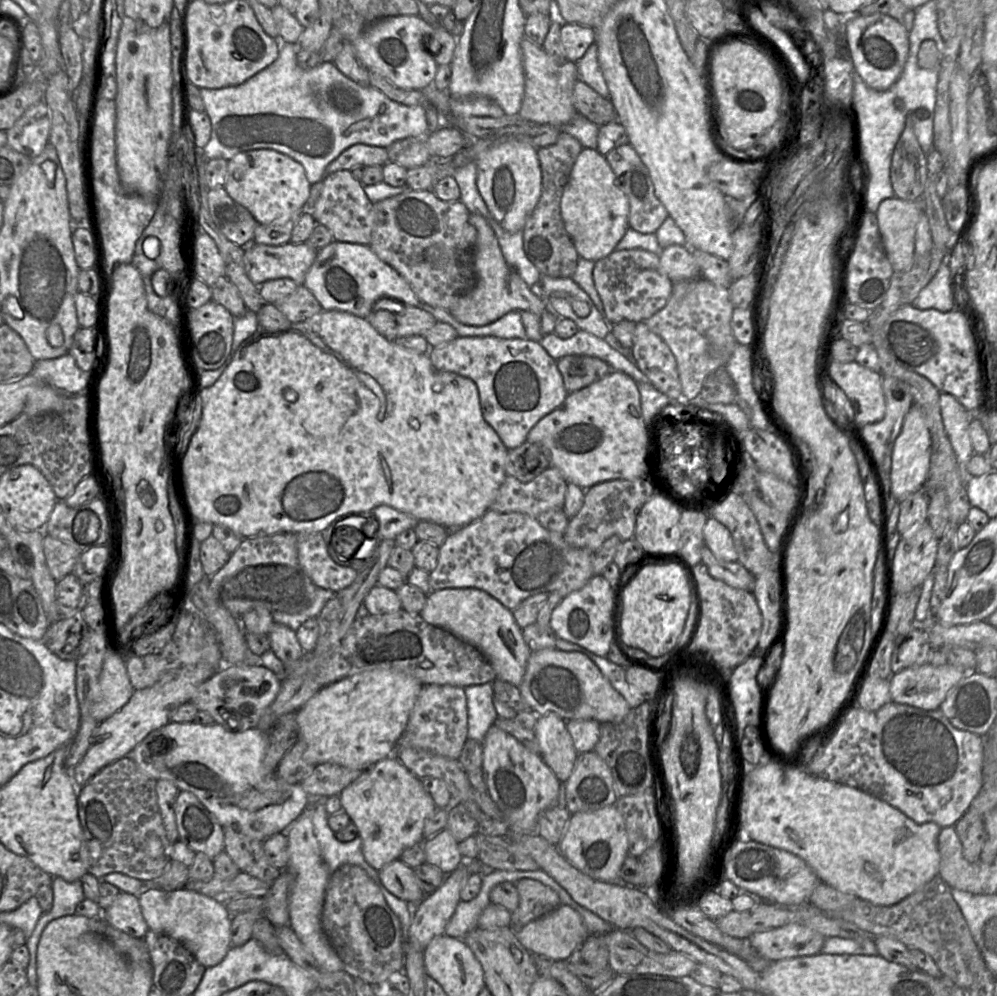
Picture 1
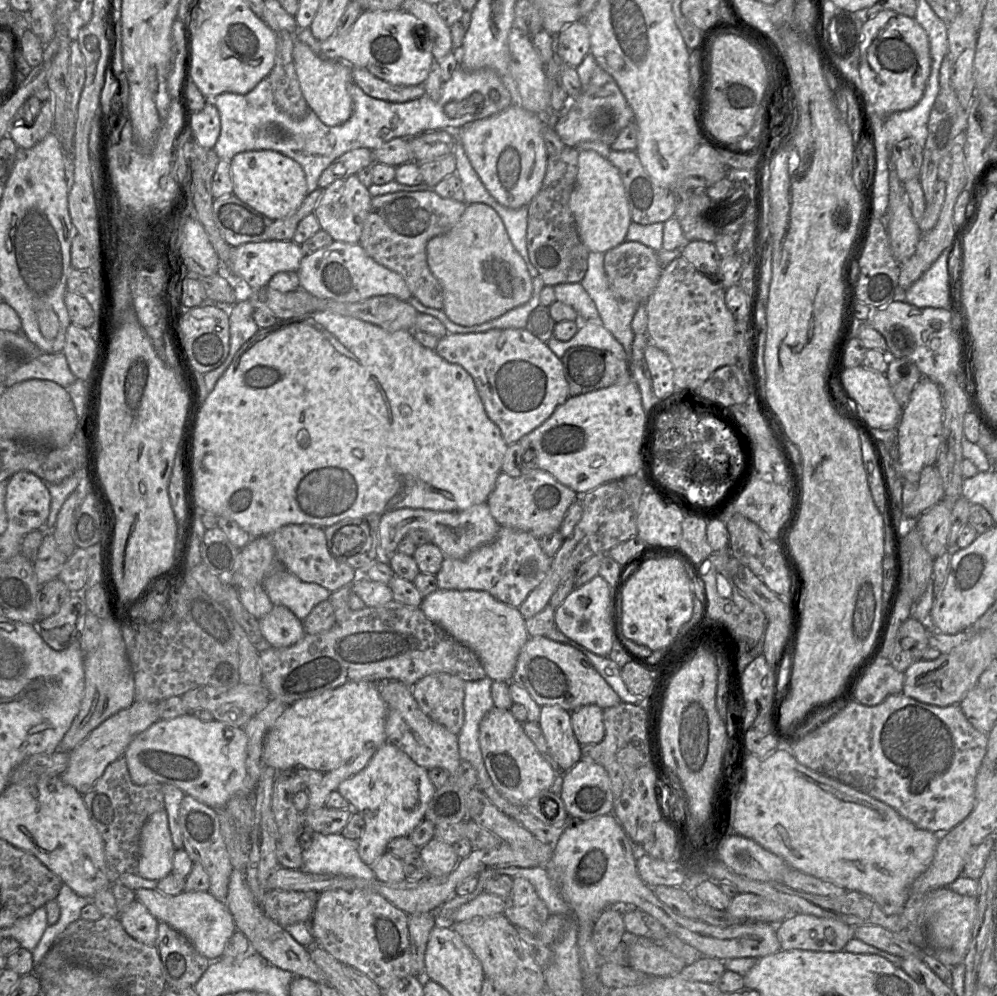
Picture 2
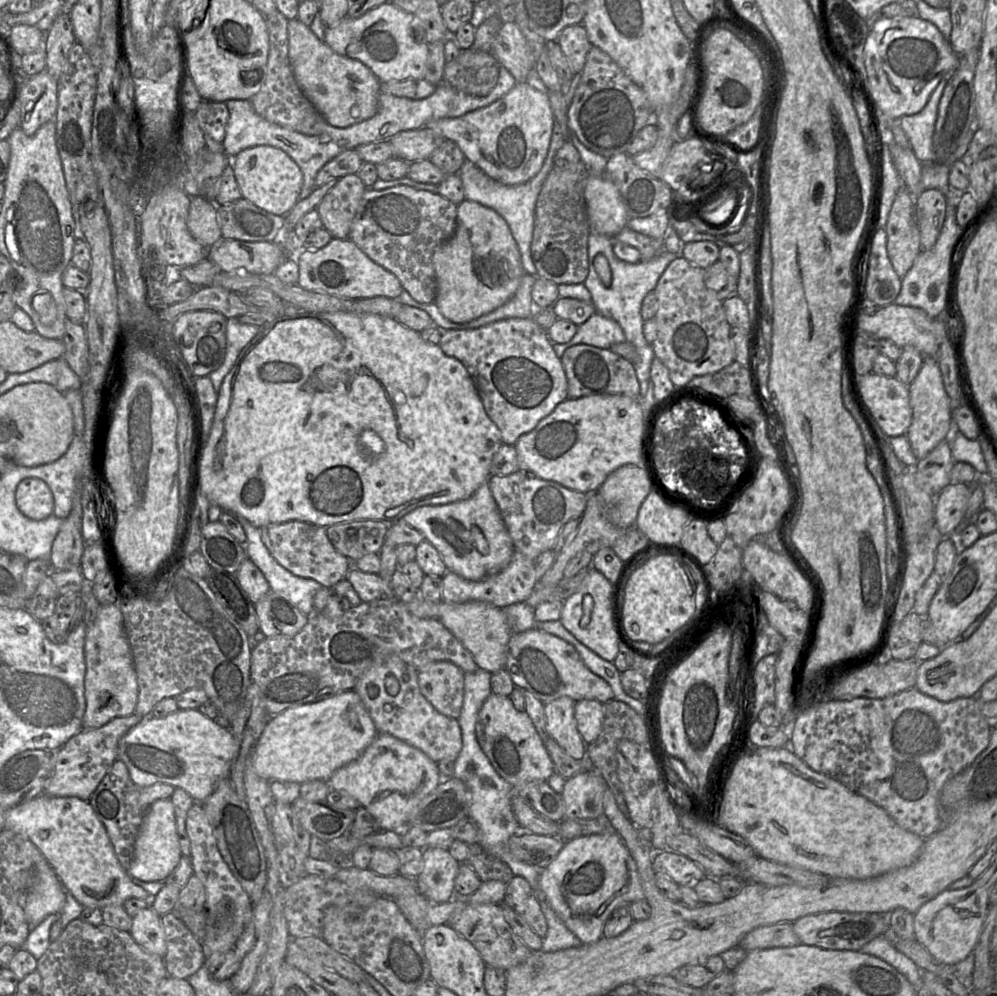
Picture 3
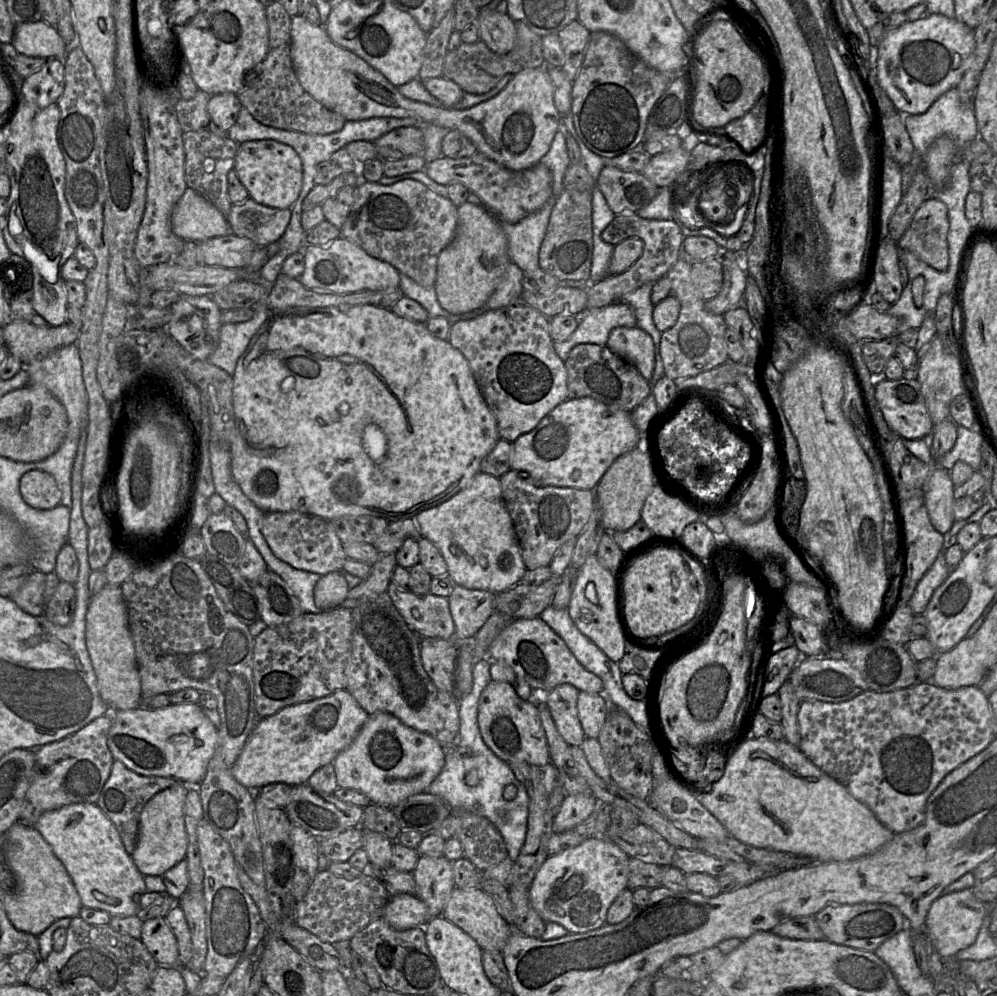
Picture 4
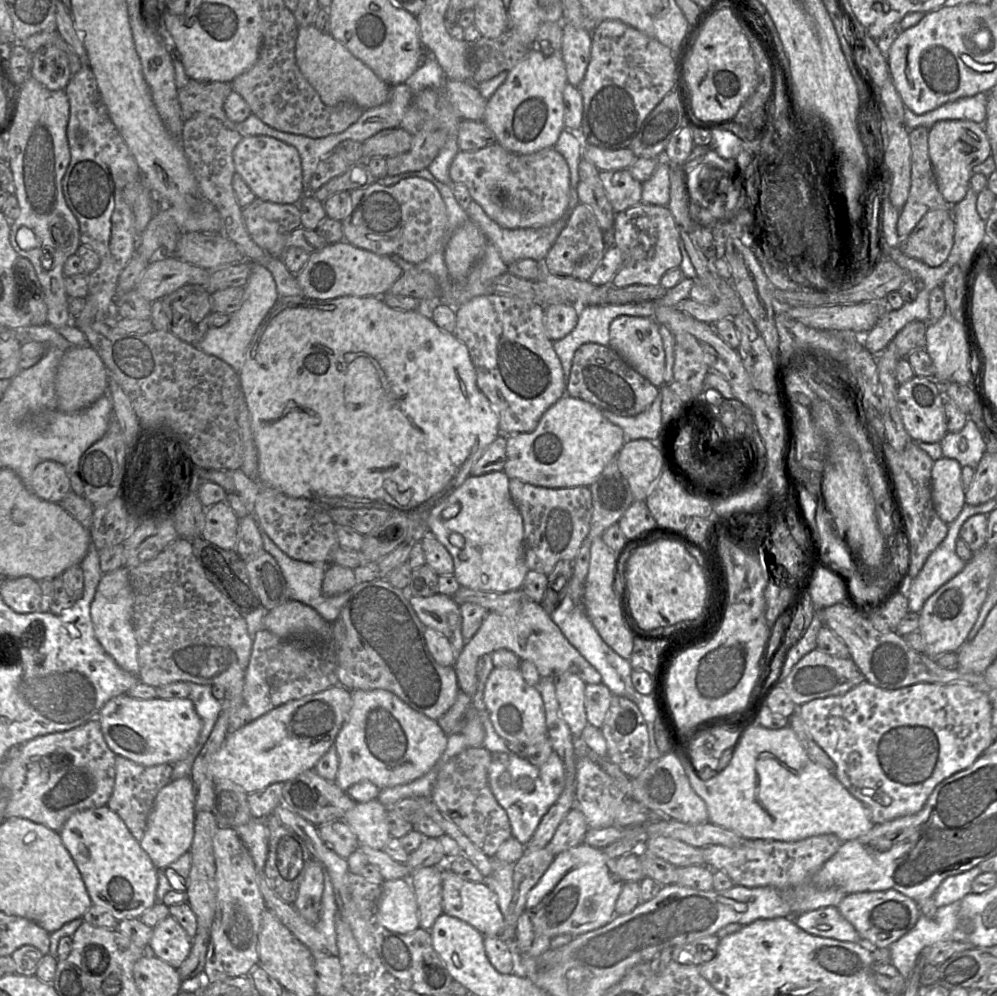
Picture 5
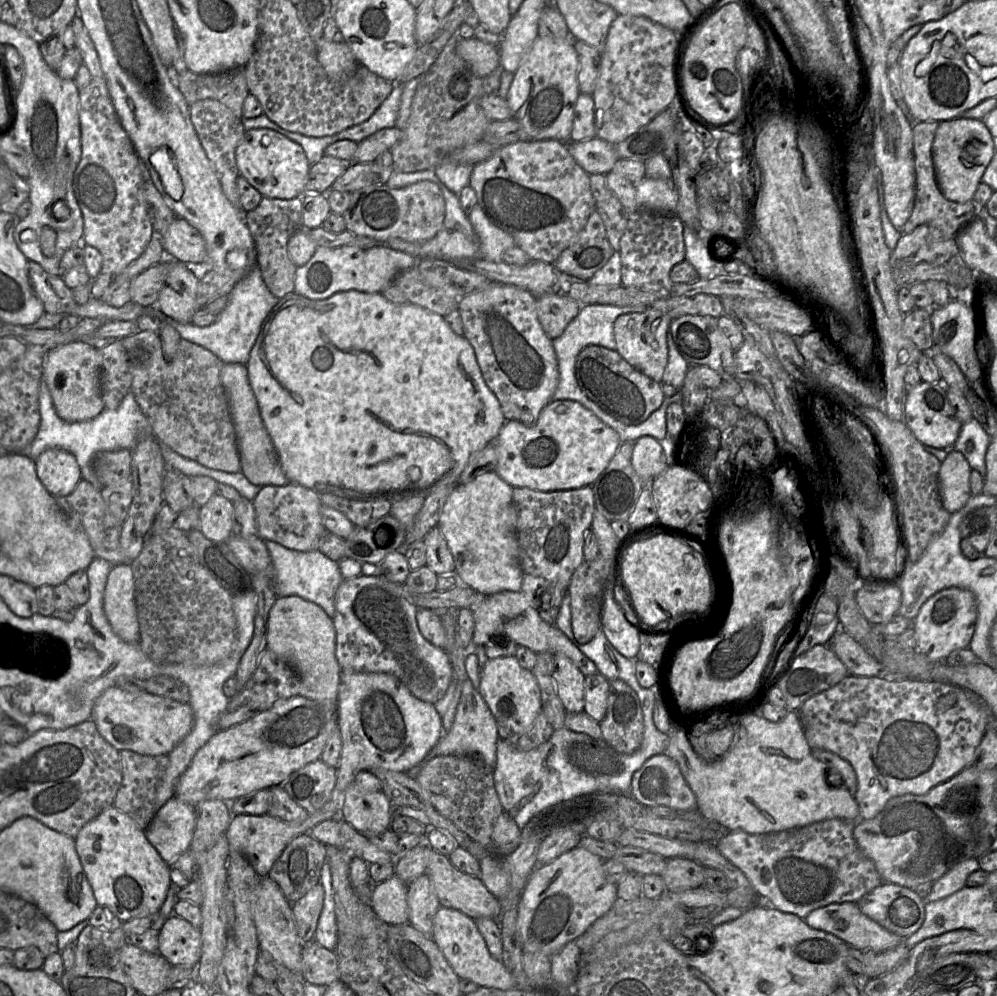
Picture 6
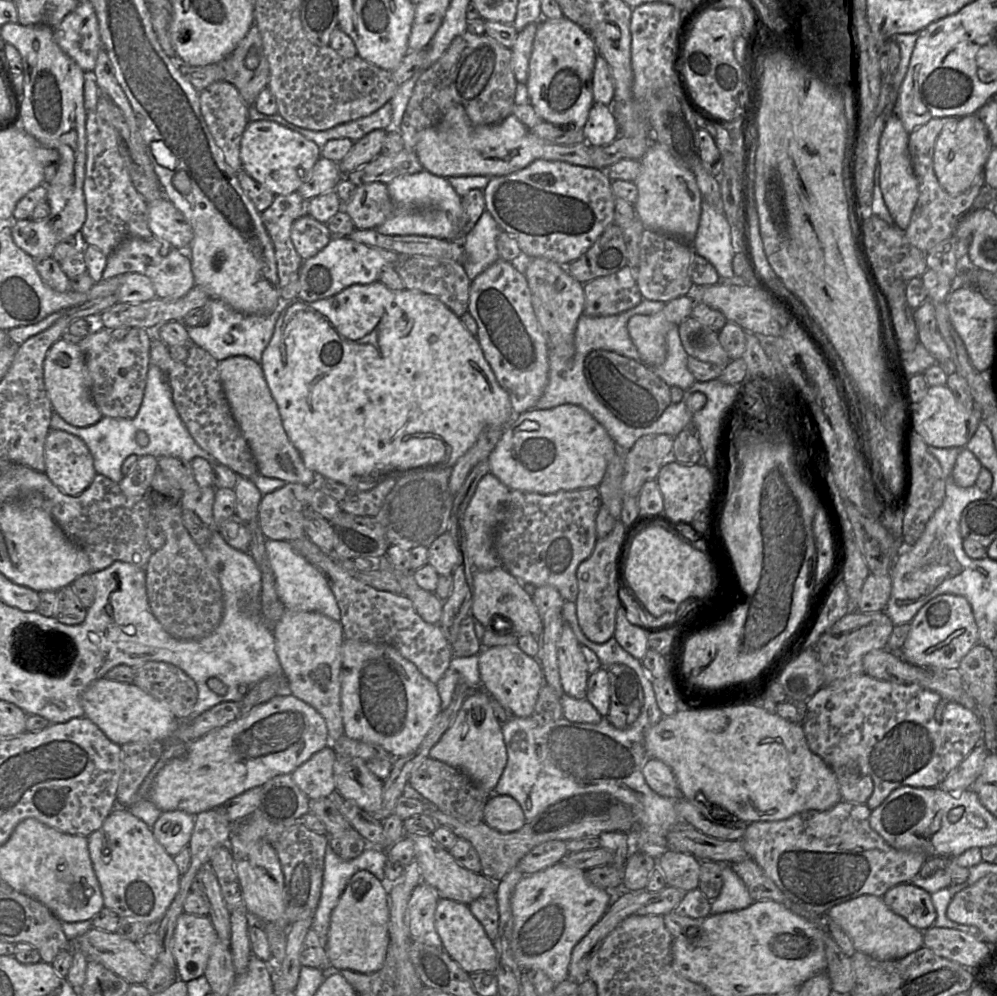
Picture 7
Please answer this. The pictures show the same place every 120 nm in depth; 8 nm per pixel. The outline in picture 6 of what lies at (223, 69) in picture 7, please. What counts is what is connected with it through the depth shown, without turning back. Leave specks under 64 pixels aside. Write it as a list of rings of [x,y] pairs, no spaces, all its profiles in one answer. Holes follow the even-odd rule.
[[[244,67],[209,74],[196,74],[186,71],[184,74],[177,76],[177,86],[190,106],[199,100],[214,99],[230,108],[234,115],[239,118],[242,118],[243,103],[250,94]]]

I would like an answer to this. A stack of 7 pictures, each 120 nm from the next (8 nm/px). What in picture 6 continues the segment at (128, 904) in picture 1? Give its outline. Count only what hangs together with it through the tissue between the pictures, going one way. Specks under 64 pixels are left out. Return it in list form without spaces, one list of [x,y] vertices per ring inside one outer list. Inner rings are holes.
[[[178,915],[169,916],[159,931],[158,952],[172,965],[195,967],[202,952],[200,928]]]

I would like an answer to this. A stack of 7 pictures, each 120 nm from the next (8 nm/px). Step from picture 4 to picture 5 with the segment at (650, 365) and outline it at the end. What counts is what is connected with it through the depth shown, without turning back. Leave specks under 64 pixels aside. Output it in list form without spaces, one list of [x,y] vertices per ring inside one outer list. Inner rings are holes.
[[[629,315],[615,318],[610,324],[609,341],[609,346],[651,384],[656,387],[665,384],[665,351],[659,324],[654,318]]]

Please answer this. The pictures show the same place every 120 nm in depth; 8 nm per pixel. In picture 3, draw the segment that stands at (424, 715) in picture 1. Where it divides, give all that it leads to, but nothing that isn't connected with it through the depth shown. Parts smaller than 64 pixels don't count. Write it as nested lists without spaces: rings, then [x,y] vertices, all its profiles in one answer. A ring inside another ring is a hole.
[[[432,662],[419,670],[419,689],[438,712],[458,719],[464,699],[464,675],[452,662]]]

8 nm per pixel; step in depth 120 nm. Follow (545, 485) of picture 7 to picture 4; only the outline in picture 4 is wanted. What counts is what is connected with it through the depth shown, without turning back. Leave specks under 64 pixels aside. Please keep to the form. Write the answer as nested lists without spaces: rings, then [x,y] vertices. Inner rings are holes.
[[[592,397],[566,399],[545,415],[530,432],[512,442],[510,469],[536,487],[565,487],[594,491],[612,463],[636,447],[642,447],[643,435],[634,425],[630,412],[611,407]]]

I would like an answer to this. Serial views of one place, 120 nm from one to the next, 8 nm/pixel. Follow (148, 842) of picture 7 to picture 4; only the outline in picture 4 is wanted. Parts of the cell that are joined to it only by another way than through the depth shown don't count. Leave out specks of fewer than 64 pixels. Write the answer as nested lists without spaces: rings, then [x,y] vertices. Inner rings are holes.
[[[73,803],[43,813],[34,824],[49,843],[53,852],[68,871],[83,907],[104,910],[111,916],[141,915],[139,898],[146,893],[144,875],[135,865],[132,855],[125,850],[120,835],[103,811],[95,803]]]

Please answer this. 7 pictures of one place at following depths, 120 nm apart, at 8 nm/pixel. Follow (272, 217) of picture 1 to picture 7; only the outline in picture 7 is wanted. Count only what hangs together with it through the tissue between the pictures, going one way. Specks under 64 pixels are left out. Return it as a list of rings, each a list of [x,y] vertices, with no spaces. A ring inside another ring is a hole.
[[[267,120],[249,121],[240,144],[242,169],[275,196],[297,192],[320,157],[321,149],[315,142]]]

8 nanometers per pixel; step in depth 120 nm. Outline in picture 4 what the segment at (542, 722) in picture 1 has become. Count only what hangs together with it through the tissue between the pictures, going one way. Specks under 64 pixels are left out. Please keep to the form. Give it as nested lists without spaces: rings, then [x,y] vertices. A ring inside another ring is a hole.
[[[564,683],[556,686],[549,693],[532,689],[528,699],[535,705],[545,702],[559,734],[569,746],[576,747],[579,747],[585,738],[578,718],[578,694],[577,688]]]

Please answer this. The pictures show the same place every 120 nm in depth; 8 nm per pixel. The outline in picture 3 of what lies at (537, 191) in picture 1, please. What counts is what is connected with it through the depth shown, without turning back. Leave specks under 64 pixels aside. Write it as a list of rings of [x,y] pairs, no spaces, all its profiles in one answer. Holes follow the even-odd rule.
[[[533,69],[533,75],[532,77],[530,77],[529,81],[516,83],[515,86],[506,95],[496,100],[492,104],[468,112],[460,117],[438,119],[435,122],[431,123],[430,125],[424,127],[431,127],[443,139],[448,139],[455,142],[463,152],[466,160],[471,161],[474,165],[476,165],[479,169],[481,169],[485,174],[487,174],[492,179],[504,185],[516,185],[528,181],[533,176],[535,176],[541,169],[549,148],[553,124],[554,124],[554,116],[550,107],[547,91],[542,87],[542,83],[539,81],[539,79],[534,76],[534,69]]]

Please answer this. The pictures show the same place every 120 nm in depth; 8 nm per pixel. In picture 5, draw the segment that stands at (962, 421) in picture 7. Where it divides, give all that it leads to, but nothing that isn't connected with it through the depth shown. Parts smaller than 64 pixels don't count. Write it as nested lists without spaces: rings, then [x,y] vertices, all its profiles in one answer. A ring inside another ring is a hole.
[[[914,376],[911,380],[899,385],[898,410],[903,425],[914,442],[940,443],[948,433],[944,414],[945,401],[942,385],[934,378]]]

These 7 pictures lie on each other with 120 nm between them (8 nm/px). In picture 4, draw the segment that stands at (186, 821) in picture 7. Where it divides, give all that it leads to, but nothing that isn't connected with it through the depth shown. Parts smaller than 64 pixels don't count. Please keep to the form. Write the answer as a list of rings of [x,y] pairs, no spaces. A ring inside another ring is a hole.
[[[177,781],[173,786],[154,795],[143,808],[139,821],[137,846],[132,854],[132,859],[142,875],[162,877],[166,871],[186,858],[188,837],[185,828],[184,804],[190,787],[195,786],[188,786],[184,782]]]

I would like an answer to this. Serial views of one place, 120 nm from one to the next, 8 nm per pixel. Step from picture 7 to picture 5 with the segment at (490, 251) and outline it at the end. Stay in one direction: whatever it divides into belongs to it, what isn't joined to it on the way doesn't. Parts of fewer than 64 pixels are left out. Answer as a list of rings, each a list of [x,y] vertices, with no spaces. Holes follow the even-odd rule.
[[[474,200],[466,212],[469,219],[485,234],[488,242],[496,246],[507,265],[525,258],[543,261],[567,220],[567,217],[563,217],[551,225],[539,228],[508,229],[493,221]]]

